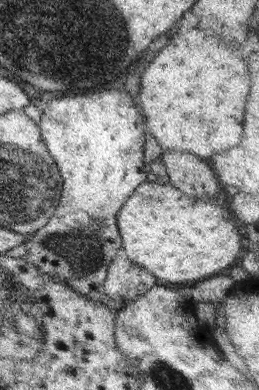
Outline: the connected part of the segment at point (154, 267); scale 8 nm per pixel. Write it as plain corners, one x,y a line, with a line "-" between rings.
146,180
140,184
116,215
122,239
121,252
168,283
190,283
223,273
242,257
242,239
236,217
222,205
218,197
196,201
172,186

